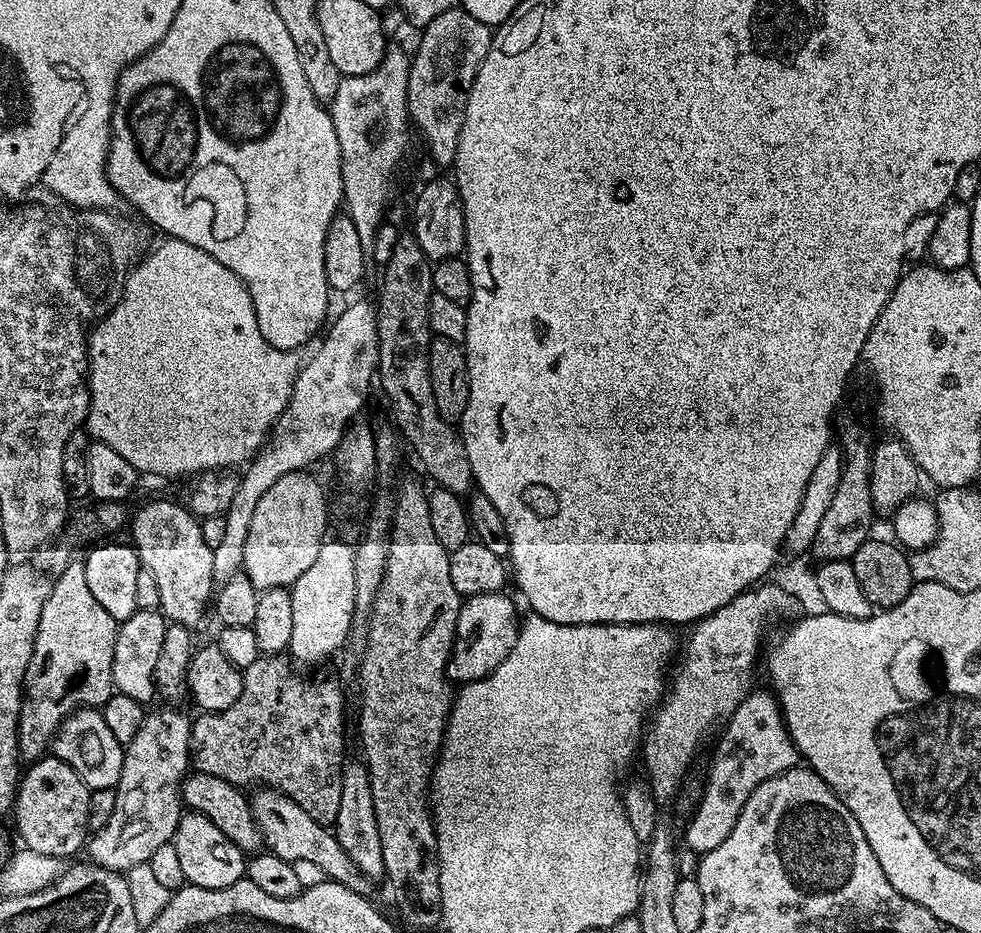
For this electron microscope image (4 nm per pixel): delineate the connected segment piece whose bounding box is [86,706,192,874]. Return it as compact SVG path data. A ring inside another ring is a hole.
M160 706L157 712L149 711L144 717L138 734L124 750L122 774L116 783L114 814L102 830L92 832L86 844L87 859L93 864L108 868L112 872L127 873L127 868L147 865L150 854L158 846L169 843L176 835L176 827L182 815L182 785L190 772L190 749L192 747L192 720L176 706Z

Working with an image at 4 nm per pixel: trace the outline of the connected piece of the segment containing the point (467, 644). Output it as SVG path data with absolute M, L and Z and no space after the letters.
M507 591L478 594L467 597L461 603L458 626L456 627L456 641L452 643L452 659L448 661L449 681L457 682L456 680L460 680L461 685L469 684L488 676L495 668L502 666L502 662L506 662L510 650L514 650L514 642L518 642L522 623L521 617L516 617L515 602L508 595Z

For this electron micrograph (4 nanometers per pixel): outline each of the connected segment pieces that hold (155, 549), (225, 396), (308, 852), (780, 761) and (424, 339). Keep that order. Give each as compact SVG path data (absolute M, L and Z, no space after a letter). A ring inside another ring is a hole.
M152 500L144 504L136 513L131 513L130 543L140 556L143 571L154 574L154 582L158 582L159 611L163 612L165 621L181 624L195 629L196 624L204 620L204 611L209 611L214 600L214 554L213 548L202 538L200 520L188 511L183 503L175 504L172 500Z
M171 238L161 239L161 244L156 249L153 247L141 259L140 263L128 273L128 279L124 281L124 293L120 296L120 301L108 311L108 315L103 320L95 321L93 330L87 337L88 342L88 375L86 383L88 393L90 394L90 406L88 407L88 418L86 421L86 431L95 443L105 444L113 448L117 454L122 454L122 458L126 458L126 462L130 462L130 466L134 466L137 472L152 476L188 476L199 474L202 472L210 472L213 470L232 470L239 466L244 466L251 461L252 457L264 447L266 443L266 434L271 433L273 426L276 424L276 419L284 413L284 407L288 404L288 399L292 393L292 387L296 381L296 374L300 371L302 364L298 359L295 351L287 352L286 350L278 350L274 346L270 346L270 342L266 342L266 338L262 338L262 330L258 330L258 318L254 314L254 302L250 298L250 294L246 290L246 286L236 277L235 274L226 266L222 266L222 262L218 262L218 258L214 258L210 254L206 254L206 250L198 250L198 246L190 246L190 242L182 242L181 240L173 240Z
M262 788L256 792L258 793L252 794L250 798L252 813L255 821L258 822L261 839L267 851L292 863L308 860L322 868L327 879L337 881L360 896L369 897L372 894L373 881L358 870L331 829L314 821L302 806L298 806L293 799L284 793L277 792L276 789Z
M771 691L749 692L727 717L726 723L728 725L712 752L708 781L703 781L700 801L687 817L684 844L699 854L714 850L730 835L734 822L738 822L738 814L742 814L742 806L746 806L746 798L754 794L759 784L798 764L796 743L790 738L780 705Z
M411 234L400 236L392 244L392 253L388 256L388 265L382 268L382 279L380 284L380 300L376 304L376 321L378 322L378 358L380 359L380 367L378 369L378 388L388 395L388 404L392 407L392 414L396 418L394 421L395 427L398 429L403 443L412 447L414 455L420 459L420 464L424 467L424 472L433 480L433 485L436 488L445 488L453 492L455 496L464 498L473 491L474 481L472 478L472 471L470 470L470 458L466 458L466 446L462 442L459 431L453 425L448 424L442 418L442 414L438 414L438 402L434 402L434 386L430 382L430 362L428 361L428 351L433 342L432 327L430 326L430 298L432 297L432 266L433 261L426 258L426 254L422 254L422 246L418 246L416 237Z

